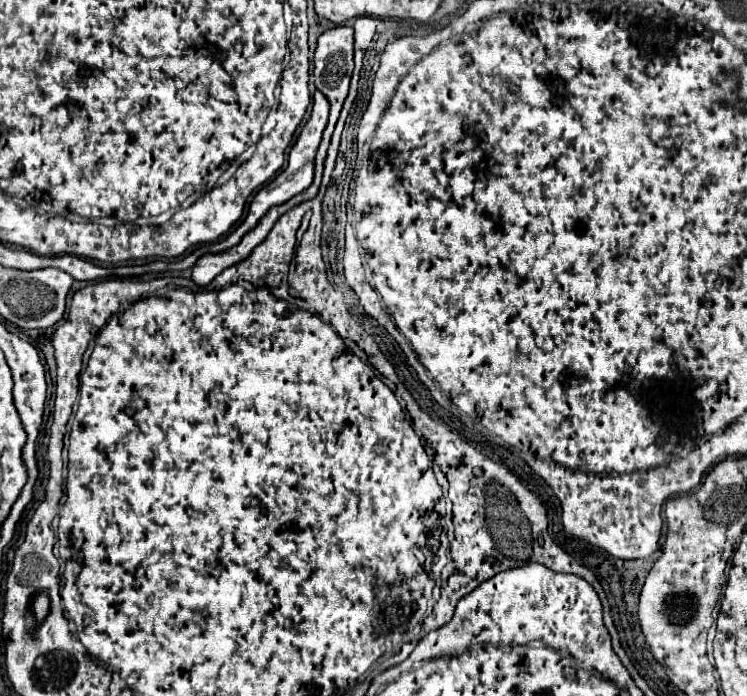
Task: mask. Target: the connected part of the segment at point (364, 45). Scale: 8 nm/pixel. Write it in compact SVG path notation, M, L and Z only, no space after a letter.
M360 17L354 19L354 61L356 61L356 73L360 71L360 59L364 57L364 51L368 49L374 33L376 33L376 23L372 17Z

